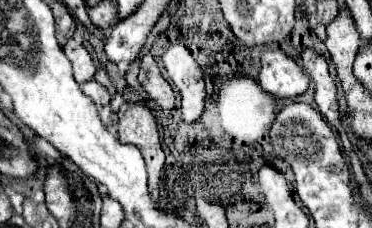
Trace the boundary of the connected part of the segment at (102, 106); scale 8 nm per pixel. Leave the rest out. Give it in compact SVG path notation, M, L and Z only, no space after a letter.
M95 80L85 82L85 86L81 86L81 88L83 88L85 96L89 96L89 98L91 98L91 100L97 104L99 114L101 114L101 120L103 120L105 124L109 124L109 122L111 122L113 112L111 112L111 108L109 108L111 96L109 96L107 88L105 88L105 86L101 86L101 84L99 84L99 82L95 82Z

